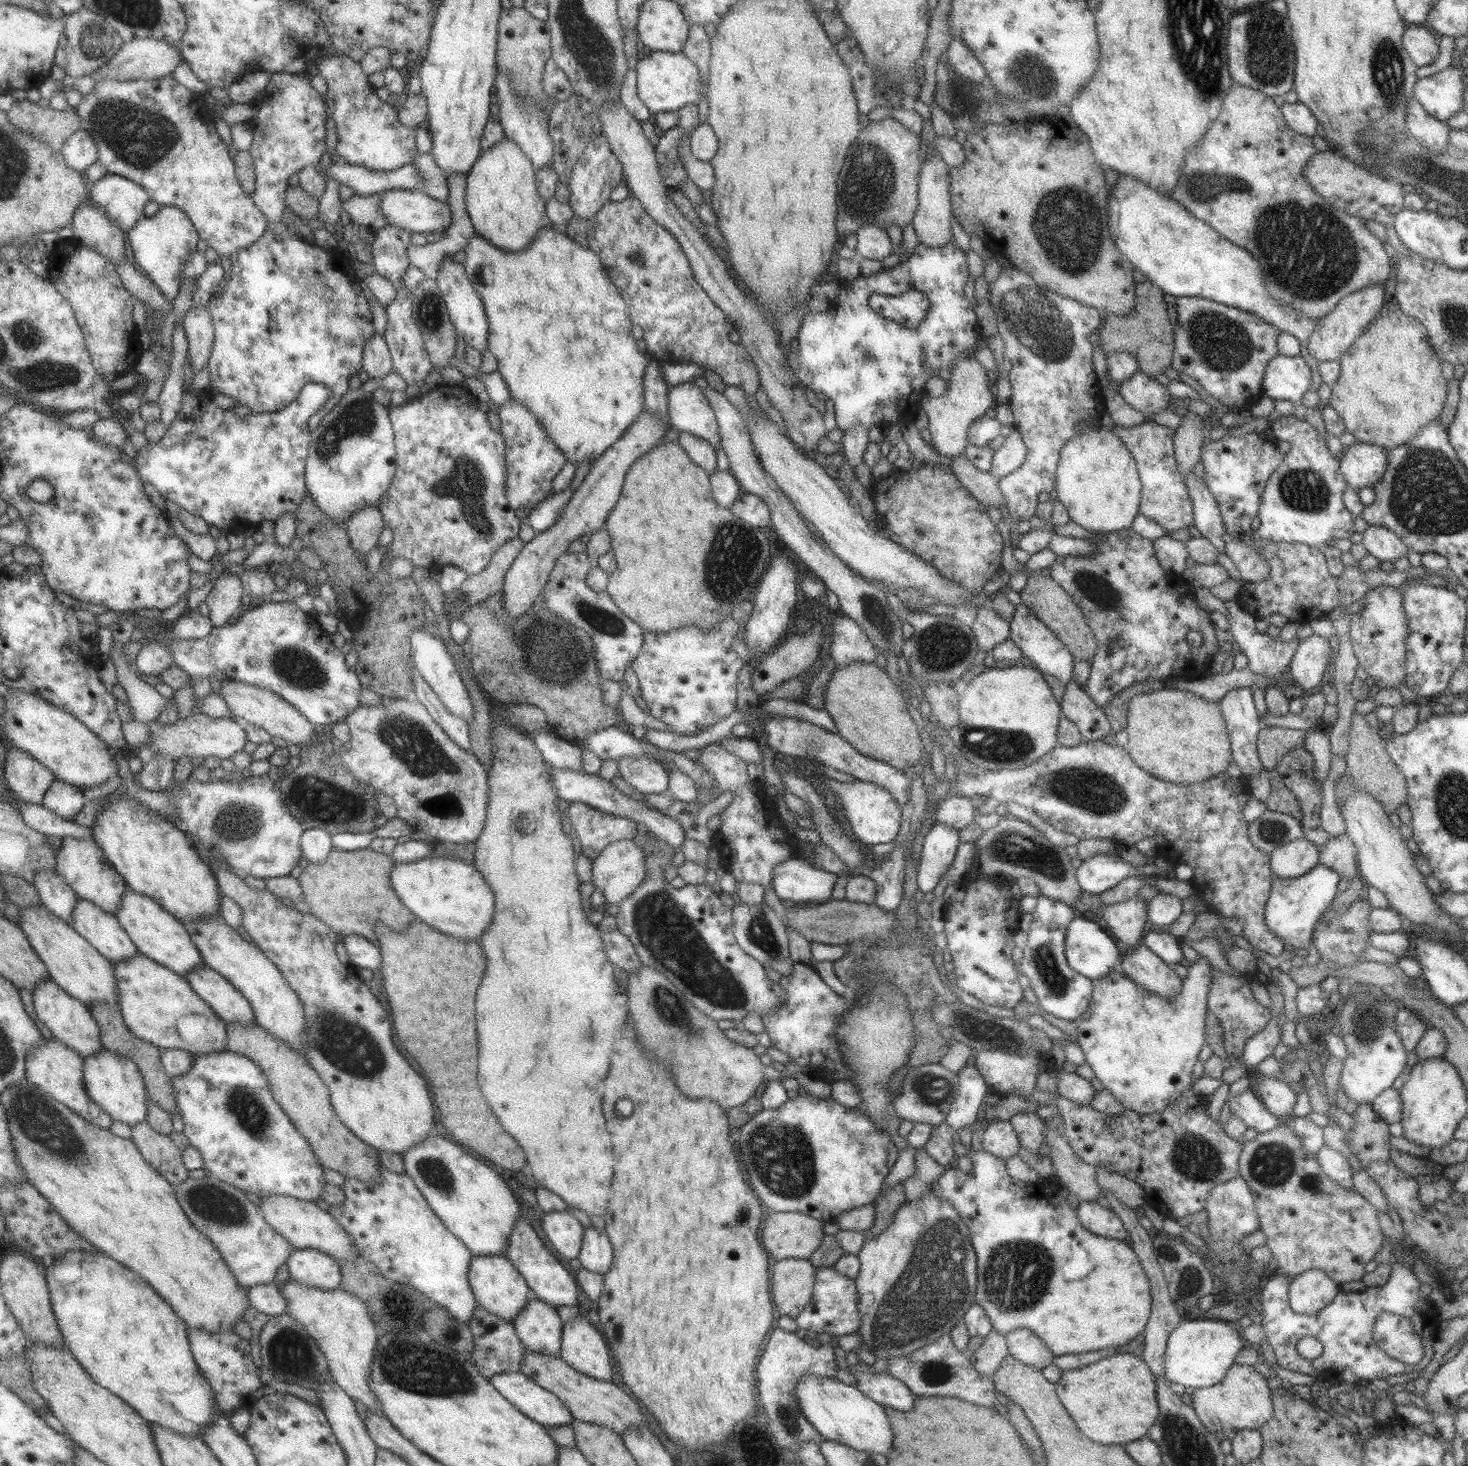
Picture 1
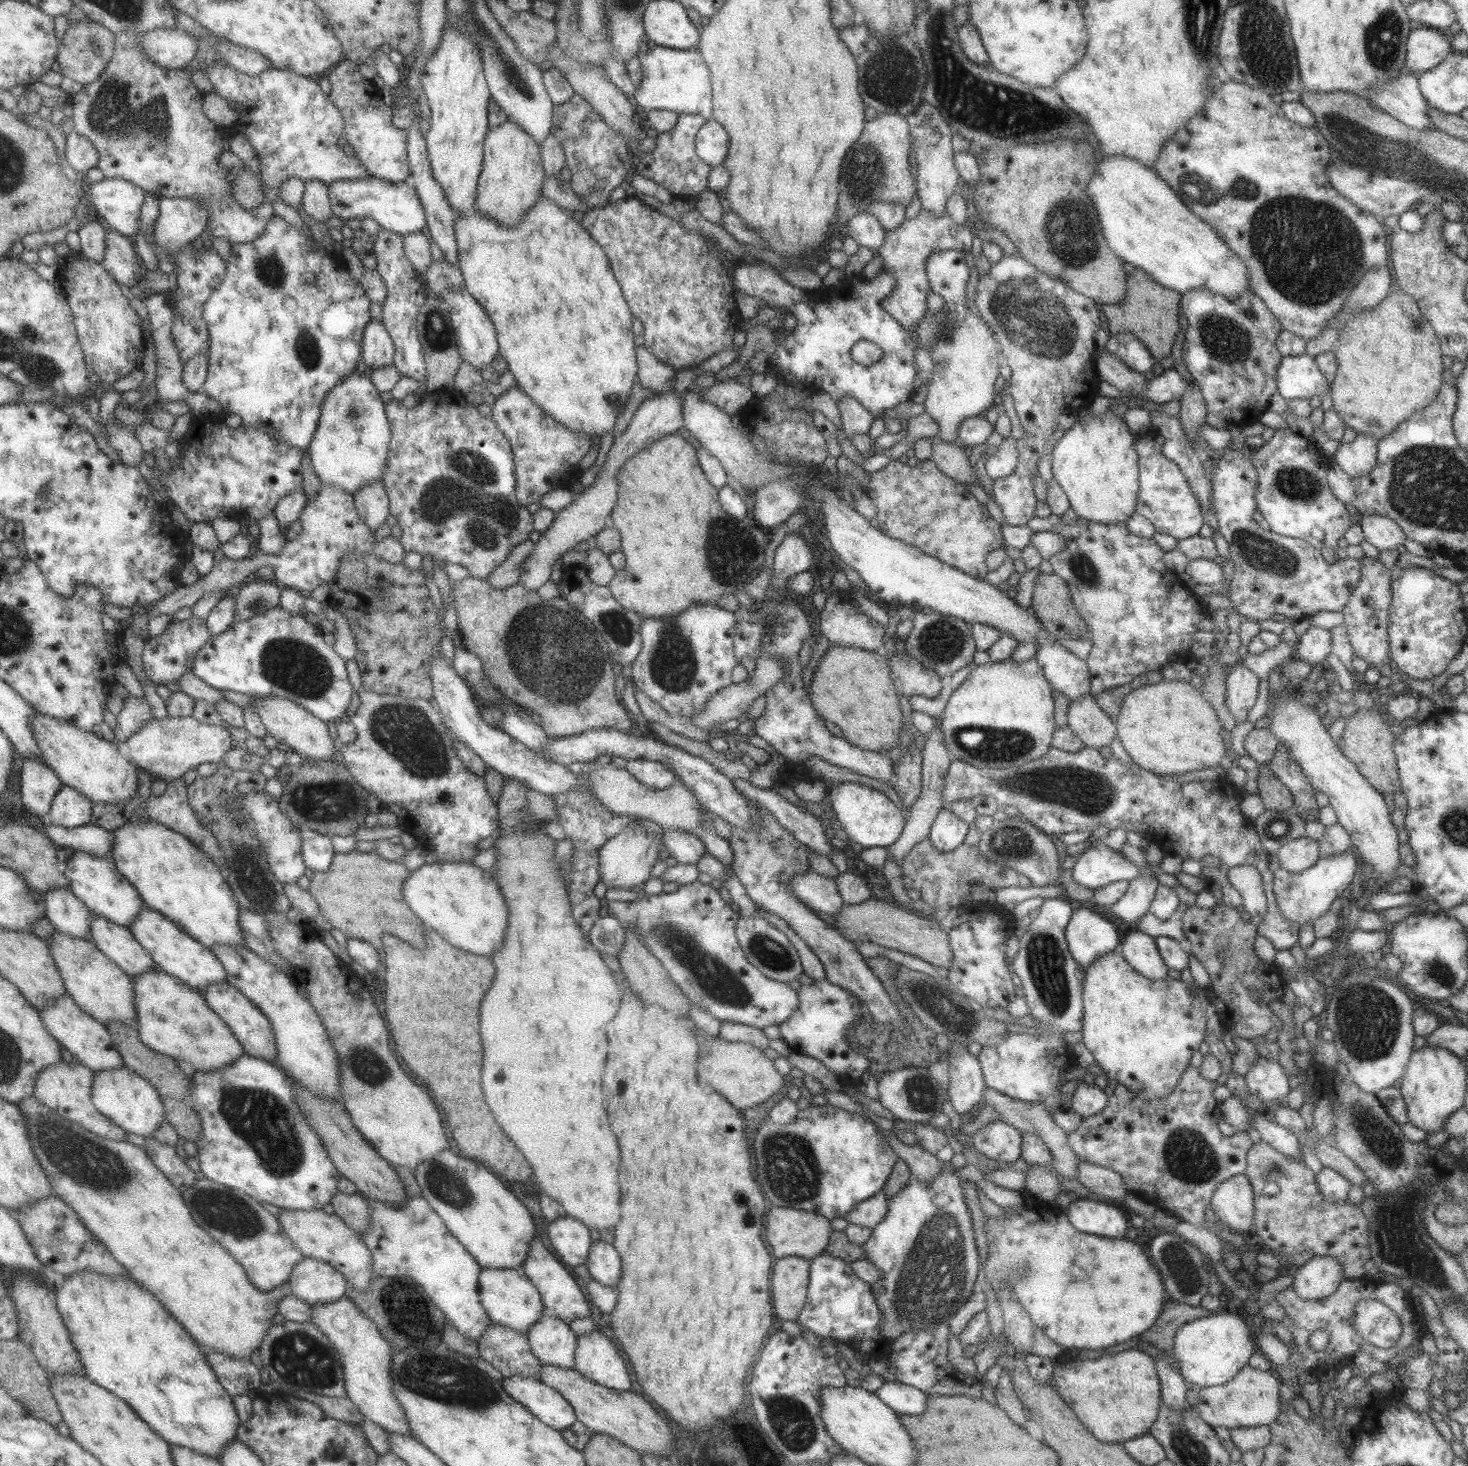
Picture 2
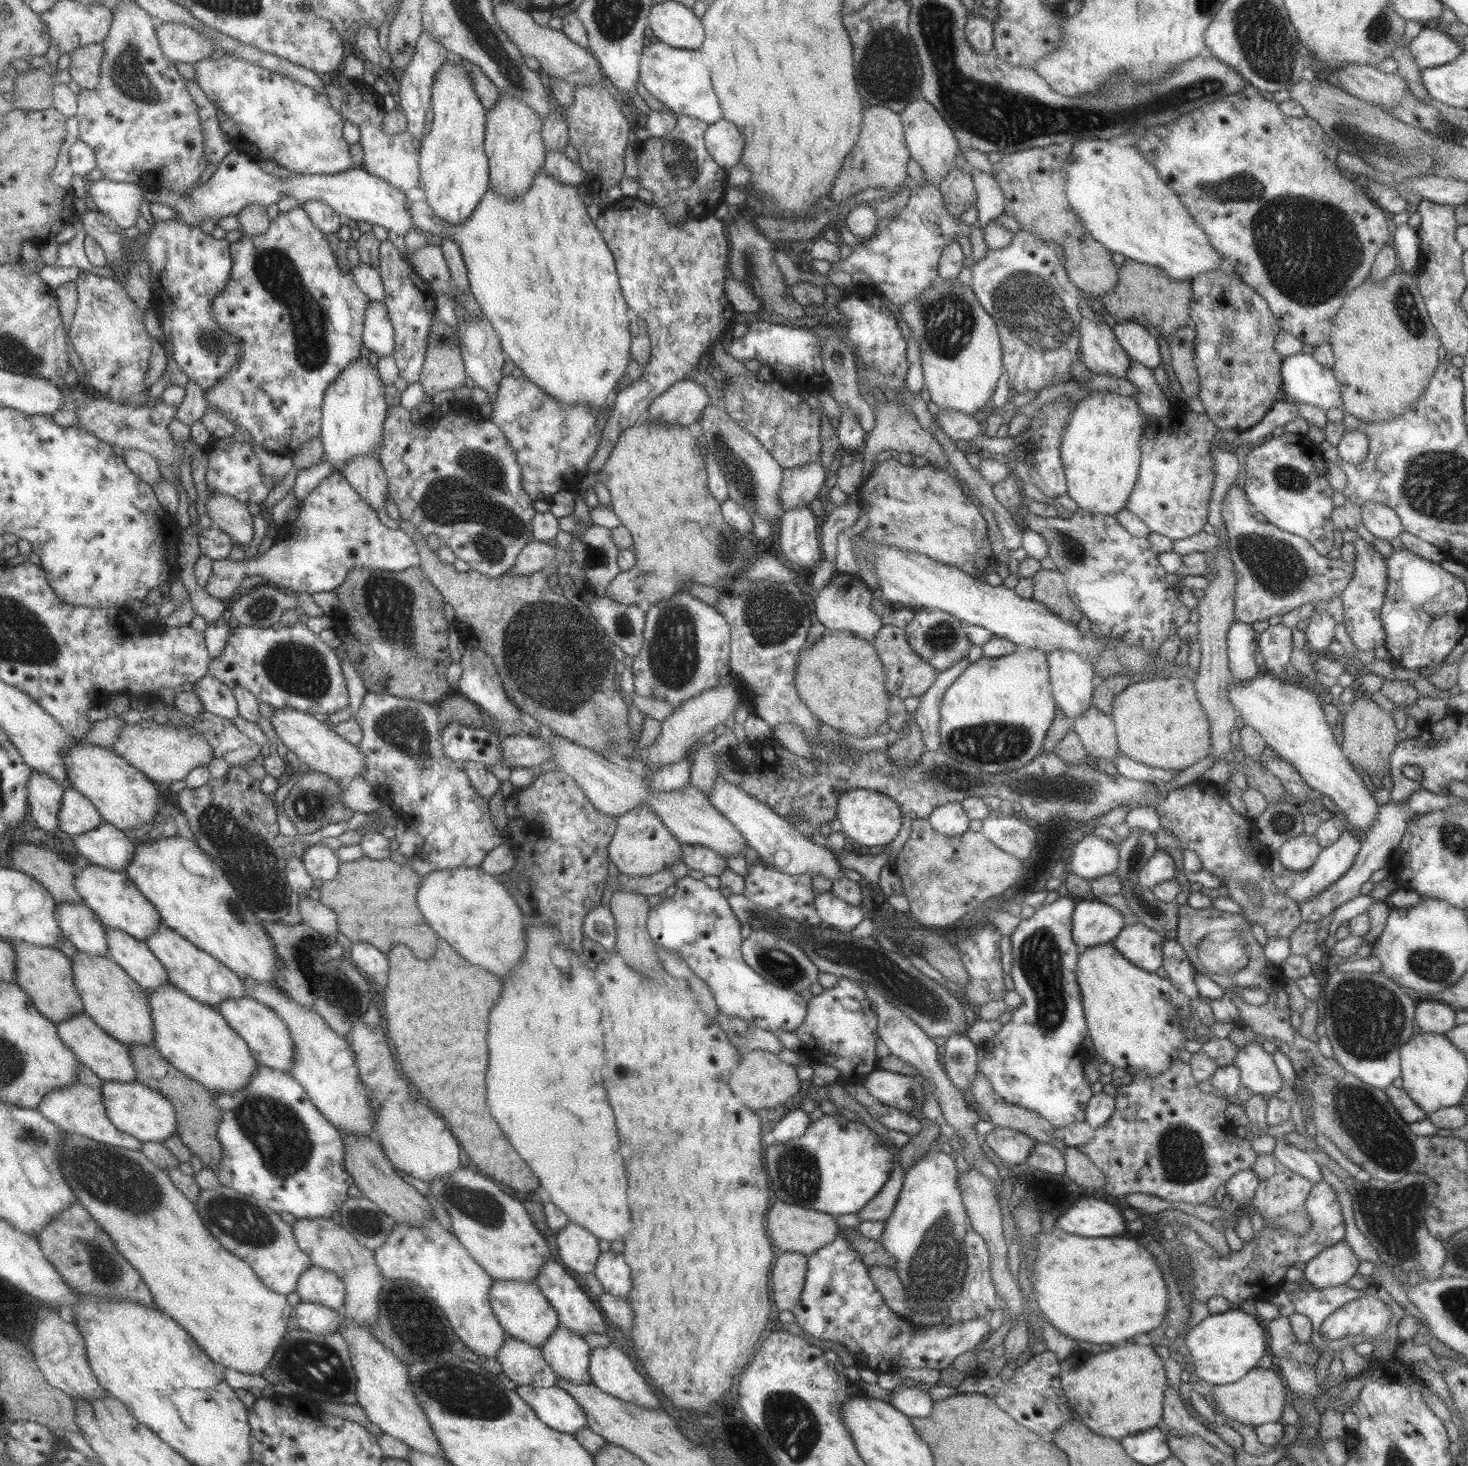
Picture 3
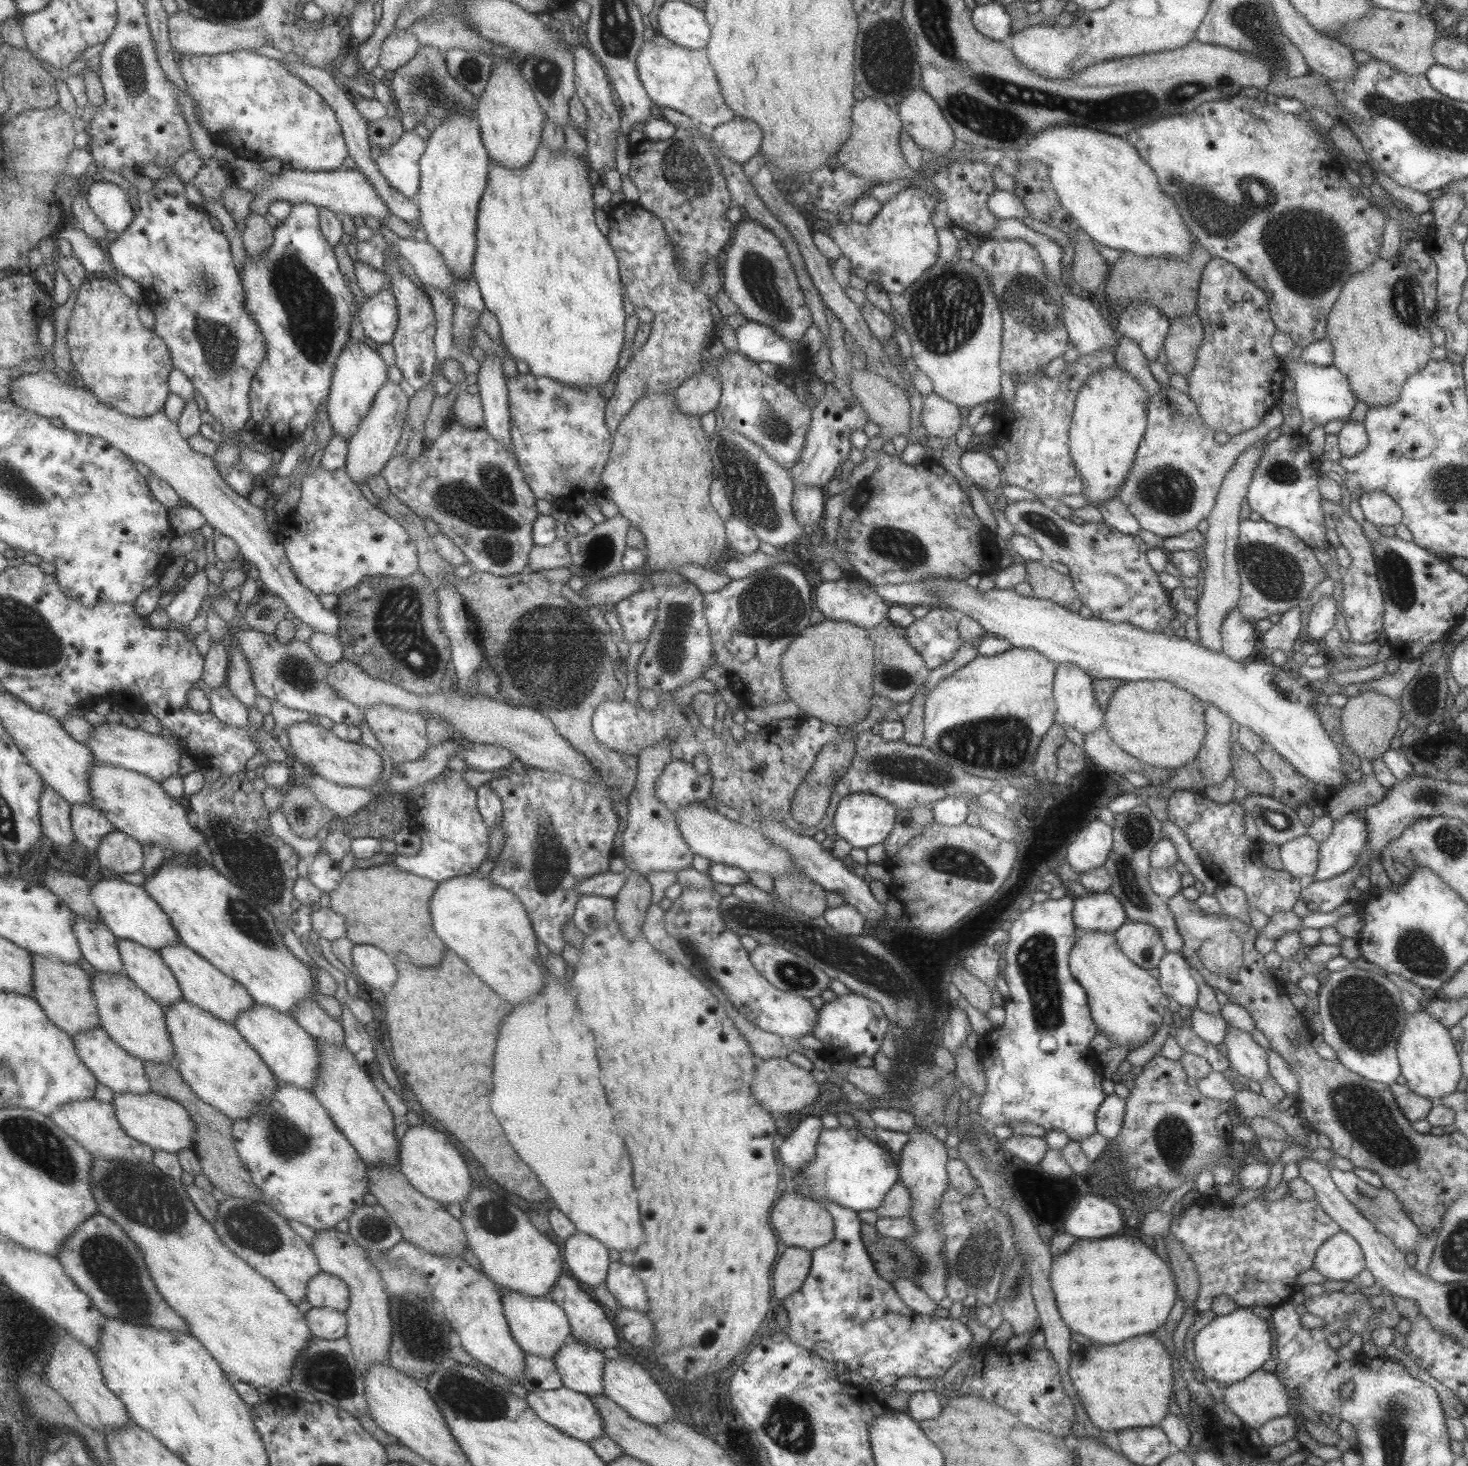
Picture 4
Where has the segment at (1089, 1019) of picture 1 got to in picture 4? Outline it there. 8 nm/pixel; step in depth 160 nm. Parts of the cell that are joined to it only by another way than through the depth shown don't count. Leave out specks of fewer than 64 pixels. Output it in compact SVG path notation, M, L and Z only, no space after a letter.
M1077 930L1068 962L1070 973L1086 992L1091 1021L1112 1046L1136 1049L1167 1021L1158 980L1121 953L1113 933Z

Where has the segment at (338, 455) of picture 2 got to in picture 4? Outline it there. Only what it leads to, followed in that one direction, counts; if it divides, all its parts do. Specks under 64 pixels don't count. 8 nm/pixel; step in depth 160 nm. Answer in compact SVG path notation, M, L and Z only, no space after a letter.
M351 337L345 343L332 370L326 406L332 435L339 435L345 443L353 436L353 433L359 427L359 423L367 415L375 393L388 380L386 368L387 365L381 360L376 351L373 351L365 343Z

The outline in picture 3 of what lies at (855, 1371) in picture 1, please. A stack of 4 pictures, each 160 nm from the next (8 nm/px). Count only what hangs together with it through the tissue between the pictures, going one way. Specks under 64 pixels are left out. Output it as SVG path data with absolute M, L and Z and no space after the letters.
M903 1386L890 1390L888 1404L910 1419L913 1416L923 1418L923 1416L929 1416L933 1400L931 1400L927 1391L916 1387Z

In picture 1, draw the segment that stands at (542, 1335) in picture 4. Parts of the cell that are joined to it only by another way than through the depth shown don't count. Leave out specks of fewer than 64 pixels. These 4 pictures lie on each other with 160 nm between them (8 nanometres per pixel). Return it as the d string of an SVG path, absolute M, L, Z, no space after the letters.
M504 1255L474 1256L468 1264L467 1278L475 1302L488 1313L511 1322L523 1305L532 1297L523 1277Z

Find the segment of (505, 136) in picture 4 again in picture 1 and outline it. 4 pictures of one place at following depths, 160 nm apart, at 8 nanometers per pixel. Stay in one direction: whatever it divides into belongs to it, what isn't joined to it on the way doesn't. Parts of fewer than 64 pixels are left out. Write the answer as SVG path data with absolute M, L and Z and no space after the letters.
M506 137L481 152L466 174L464 195L474 234L505 252L527 248L540 228L550 226L544 213L544 200L537 194L535 176L531 161Z

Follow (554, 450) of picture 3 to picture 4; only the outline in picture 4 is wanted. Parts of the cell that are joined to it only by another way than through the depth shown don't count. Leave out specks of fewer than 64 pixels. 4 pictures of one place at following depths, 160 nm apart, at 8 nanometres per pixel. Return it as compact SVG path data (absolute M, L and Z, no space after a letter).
M531 373L506 377L508 395L509 433L515 460L523 473L527 486L534 497L546 500L556 508L585 514L593 524L603 523L606 518L595 504L595 498L604 492L598 478L607 463L612 434L605 425L604 410L607 400L599 395L599 389L565 386L546 376Z

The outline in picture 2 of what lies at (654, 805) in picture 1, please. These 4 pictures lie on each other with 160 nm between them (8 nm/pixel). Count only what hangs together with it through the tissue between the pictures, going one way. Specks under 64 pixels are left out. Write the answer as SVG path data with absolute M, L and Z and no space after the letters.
M741 778L731 779L733 788L749 801L764 806L791 836L809 850L831 857L831 846L821 821L811 813L794 806L772 788L762 789Z

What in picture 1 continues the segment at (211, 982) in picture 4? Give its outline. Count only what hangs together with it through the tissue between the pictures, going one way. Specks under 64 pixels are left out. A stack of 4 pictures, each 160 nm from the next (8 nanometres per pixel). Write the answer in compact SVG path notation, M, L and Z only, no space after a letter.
M129 887L116 915L140 952L159 961L159 964L172 968L175 972L185 976L190 970L204 965L198 947L187 933L186 925L174 913L163 908L159 902L155 902L153 898L143 895L141 892L135 892L133 888Z

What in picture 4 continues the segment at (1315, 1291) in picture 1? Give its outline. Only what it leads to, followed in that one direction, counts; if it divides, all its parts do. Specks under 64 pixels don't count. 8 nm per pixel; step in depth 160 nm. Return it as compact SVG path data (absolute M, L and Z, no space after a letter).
M1340 1230L1315 1251L1311 1267L1327 1281L1346 1283L1365 1269L1364 1256L1355 1239Z

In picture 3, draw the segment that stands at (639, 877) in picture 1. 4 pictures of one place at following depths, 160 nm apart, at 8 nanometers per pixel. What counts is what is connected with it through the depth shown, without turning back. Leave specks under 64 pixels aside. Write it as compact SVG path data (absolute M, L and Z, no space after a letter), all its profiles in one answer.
M646 804L616 817L615 832L606 851L617 872L627 877L645 877L670 869L674 862L681 862L680 843Z

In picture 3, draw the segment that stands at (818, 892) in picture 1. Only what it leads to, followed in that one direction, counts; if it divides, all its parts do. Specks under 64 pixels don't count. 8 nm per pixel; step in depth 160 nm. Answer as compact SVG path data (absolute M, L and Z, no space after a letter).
M830 891L814 896L813 903L822 922L839 932L850 932L863 920L860 906L843 903L839 898L835 898Z

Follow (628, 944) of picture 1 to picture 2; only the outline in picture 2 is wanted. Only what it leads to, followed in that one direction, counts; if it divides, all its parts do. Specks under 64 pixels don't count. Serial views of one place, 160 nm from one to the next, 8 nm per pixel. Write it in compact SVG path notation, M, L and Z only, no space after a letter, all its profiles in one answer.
M608 914L595 920L588 933L588 939L591 946L599 952L616 957L625 942L624 928L616 918Z

